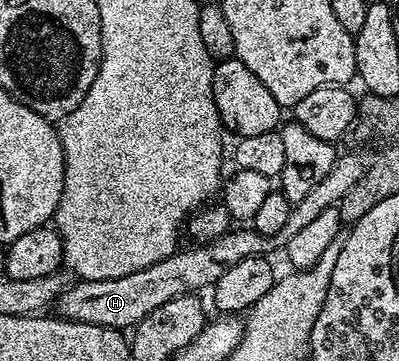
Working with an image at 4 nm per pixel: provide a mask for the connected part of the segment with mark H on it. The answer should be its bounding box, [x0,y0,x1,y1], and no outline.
[54,152,366,331]

